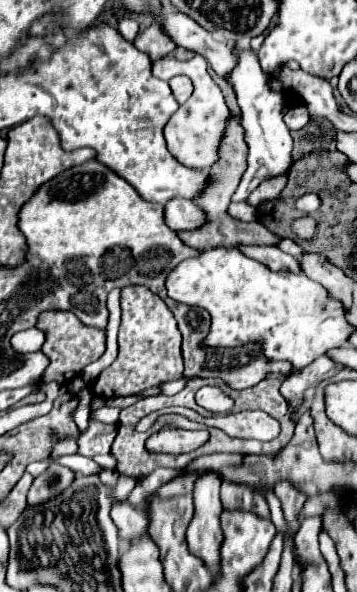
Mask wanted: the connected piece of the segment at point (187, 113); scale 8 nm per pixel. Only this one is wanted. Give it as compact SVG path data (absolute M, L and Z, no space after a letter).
M197 54L186 62L171 57L163 57L153 62L152 73L165 81L170 80L174 75L187 75L191 78L195 92L183 106L179 106L179 110L167 122L165 140L167 140L169 152L177 160L181 160L185 166L197 166L197 168L213 166L219 160L217 152L221 146L221 138L225 134L229 108L225 106L225 100L223 100L219 86L213 82L213 78L207 72L207 60L203 56L197 56Z

